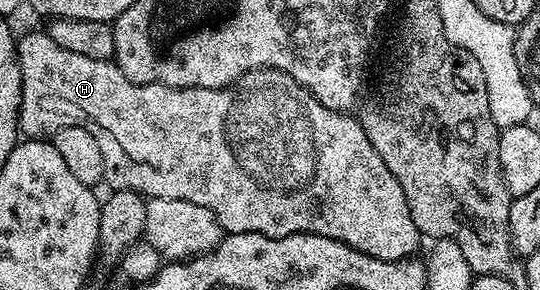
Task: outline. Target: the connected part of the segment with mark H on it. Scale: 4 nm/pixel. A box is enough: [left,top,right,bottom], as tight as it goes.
[16,29,422,261]

